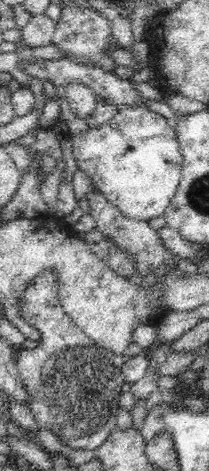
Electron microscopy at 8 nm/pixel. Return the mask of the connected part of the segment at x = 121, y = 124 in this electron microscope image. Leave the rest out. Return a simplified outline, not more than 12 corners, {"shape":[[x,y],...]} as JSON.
{"shape":[[117,106],[72,135],[74,170],[121,215],[163,217],[183,178],[167,118]]}

